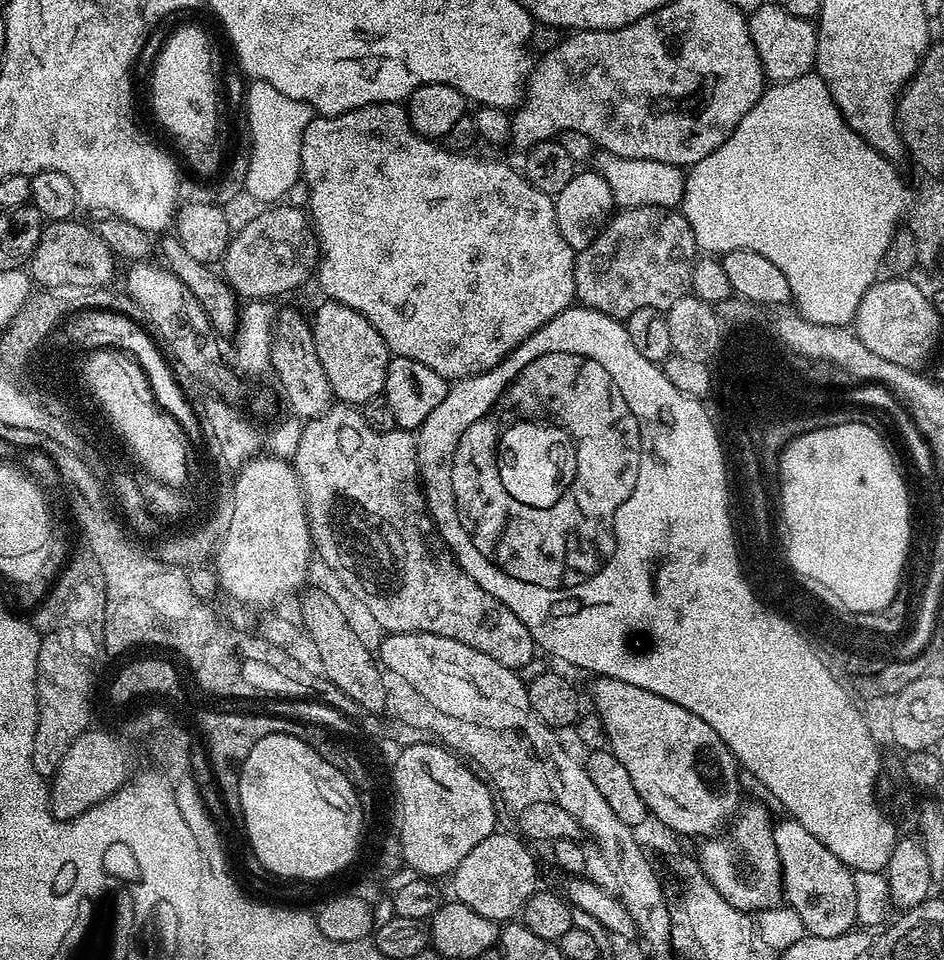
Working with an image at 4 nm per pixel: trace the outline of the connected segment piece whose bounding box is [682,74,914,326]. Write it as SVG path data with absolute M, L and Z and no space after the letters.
M809 74L802 78L794 78L790 82L776 82L765 87L762 98L758 98L750 114L746 114L742 122L738 122L738 126L726 138L726 142L722 142L722 146L718 146L714 154L706 154L702 162L693 164L687 169L684 177L682 211L686 222L690 222L690 230L694 230L696 246L701 253L723 254L730 250L754 250L770 258L770 262L774 262L774 266L778 266L778 270L786 274L786 282L790 282L790 290L794 296L800 292L806 294L806 290L810 294L814 286L816 288L826 286L826 320L834 320L834 326L848 326L853 323L863 295L870 290L872 284L881 275L879 272L882 272L886 250L897 229L901 227L900 219L904 216L904 220L909 215L910 205L914 200L914 192L912 196L907 182L896 173L896 167L893 161L883 156L878 150L874 150L874 146L870 146L848 125L846 118L838 110L824 79L815 74Z

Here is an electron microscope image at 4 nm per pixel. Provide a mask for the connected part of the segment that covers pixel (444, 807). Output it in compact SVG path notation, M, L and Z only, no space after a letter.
M436 744L412 748L400 760L396 780L403 813L401 854L403 863L416 871L413 873L424 878L447 877L482 838L497 831L491 788L455 752L439 749Z

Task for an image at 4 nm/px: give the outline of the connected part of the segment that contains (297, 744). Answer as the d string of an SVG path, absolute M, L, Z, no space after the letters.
M267 734L266 738L262 738L260 742L256 742L254 747L255 752L252 752L252 756L248 757L248 765L244 769L244 778L242 780L244 798L242 828L244 828L245 834L248 835L248 844L252 847L252 852L256 855L257 862L266 871L273 872L276 878L281 878L285 873L291 873L296 881L301 876L322 876L325 873L332 872L333 869L340 869L341 865L352 856L356 845L356 833L359 827L359 813L357 811L356 799L352 794L352 784L348 781L347 775L341 772L341 769L328 756L329 761L326 757L319 756L321 753L317 749L312 748L298 738L291 737L290 734Z

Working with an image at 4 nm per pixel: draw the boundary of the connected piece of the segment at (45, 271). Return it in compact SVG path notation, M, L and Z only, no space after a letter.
M76 218L53 220L43 225L40 241L37 244L37 248L33 250L30 259L30 275L39 287L40 284L44 287L41 289L51 290L58 286L102 288L113 283L111 280L116 276L117 257L113 256L110 246L106 246L106 242L102 242L102 238L97 234L95 227L89 226L87 228L86 225L79 224L78 221L79 219Z

